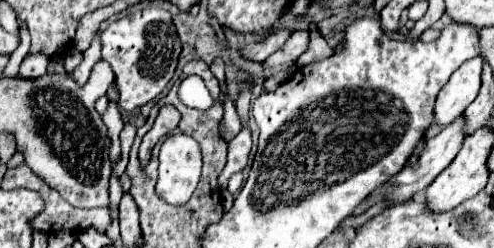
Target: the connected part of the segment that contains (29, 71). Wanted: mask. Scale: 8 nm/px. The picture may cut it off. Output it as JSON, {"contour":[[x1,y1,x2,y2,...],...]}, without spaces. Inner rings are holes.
{"contour":[[28,53,20,65,20,77,40,77,46,73,48,67,48,57,42,57,42,53]]}

